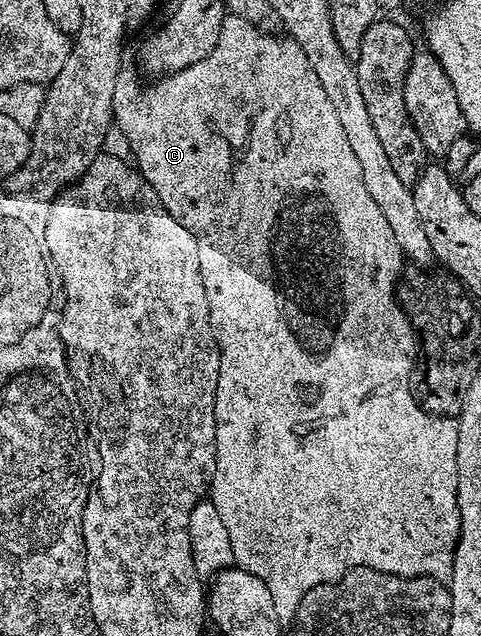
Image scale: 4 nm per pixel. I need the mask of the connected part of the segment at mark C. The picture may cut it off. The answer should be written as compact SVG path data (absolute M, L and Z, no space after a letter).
M235 16L225 17L222 24L222 32L218 32L218 44L214 44L214 52L178 72L161 77L153 86L143 90L136 74L129 68L121 69L120 75L114 84L114 100L112 101L112 117L114 125L125 133L132 149L131 157L134 159L135 169L139 170L141 178L148 183L150 188L162 200L166 212L174 216L194 236L198 244L198 268L202 272L202 284L206 288L206 304L210 308L210 328L220 349L220 371L218 372L218 388L214 400L214 420L216 421L216 467L212 470L212 481L210 483L210 501L214 508L218 508L218 517L230 535L230 548L234 548L234 563L239 569L258 576L270 588L270 600L274 600L274 608L282 620L291 620L296 615L296 609L304 594L310 592L315 586L321 586L324 582L337 582L347 570L355 566L369 566L383 574L397 574L402 578L434 578L448 580L452 577L452 557L456 551L456 541L460 535L460 513L456 507L456 449L458 448L458 428L456 418L452 416L441 416L429 414L419 401L414 397L414 390L408 387L408 377L412 374L412 361L418 358L418 338L412 329L411 322L396 301L398 279L400 274L400 262L402 255L398 244L393 240L390 232L390 224L382 217L382 211L378 204L374 204L374 196L370 196L366 184L362 184L362 164L354 156L350 148L350 140L346 140L346 132L342 132L342 124L338 121L338 115L334 112L334 104L330 104L330 96L322 88L318 75L314 68L310 68L310 60L306 60L306 52L298 48L298 44L287 36L281 38L272 32L265 32L250 24L246 20Z

